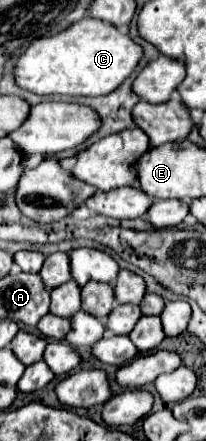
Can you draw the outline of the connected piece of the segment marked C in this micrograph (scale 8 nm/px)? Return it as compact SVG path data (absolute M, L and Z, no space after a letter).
M84 17L54 37L32 41L16 61L16 83L38 95L108 95L134 73L142 55L142 47L134 43L128 33L120 33L118 27L106 21Z

